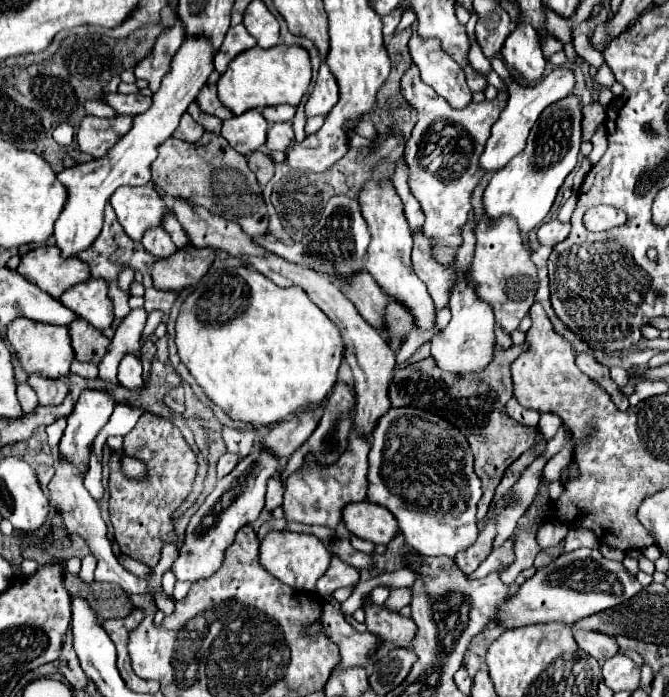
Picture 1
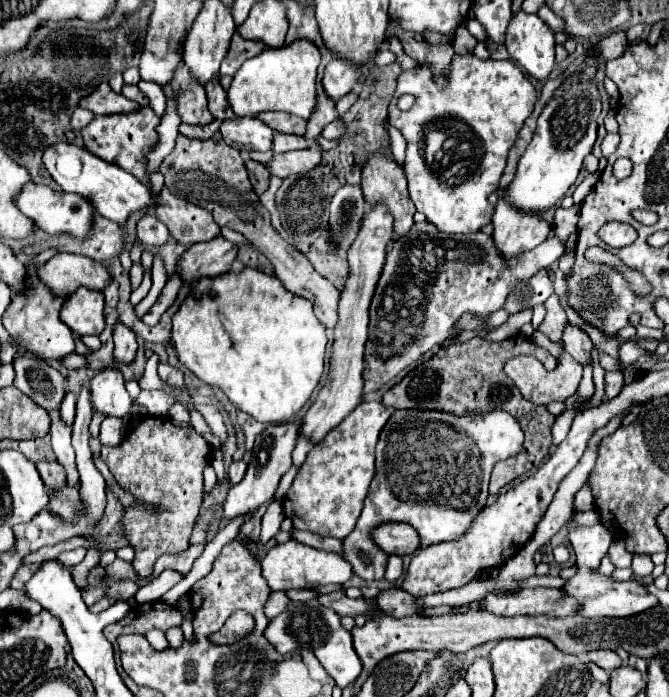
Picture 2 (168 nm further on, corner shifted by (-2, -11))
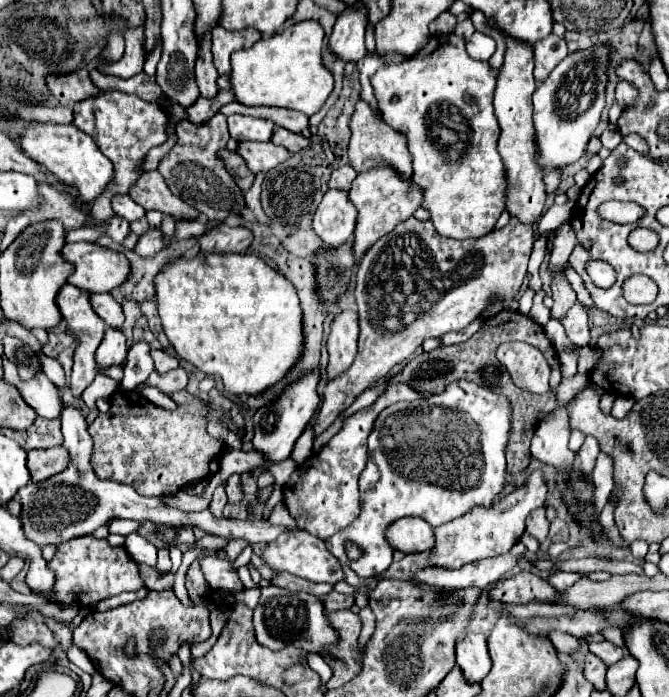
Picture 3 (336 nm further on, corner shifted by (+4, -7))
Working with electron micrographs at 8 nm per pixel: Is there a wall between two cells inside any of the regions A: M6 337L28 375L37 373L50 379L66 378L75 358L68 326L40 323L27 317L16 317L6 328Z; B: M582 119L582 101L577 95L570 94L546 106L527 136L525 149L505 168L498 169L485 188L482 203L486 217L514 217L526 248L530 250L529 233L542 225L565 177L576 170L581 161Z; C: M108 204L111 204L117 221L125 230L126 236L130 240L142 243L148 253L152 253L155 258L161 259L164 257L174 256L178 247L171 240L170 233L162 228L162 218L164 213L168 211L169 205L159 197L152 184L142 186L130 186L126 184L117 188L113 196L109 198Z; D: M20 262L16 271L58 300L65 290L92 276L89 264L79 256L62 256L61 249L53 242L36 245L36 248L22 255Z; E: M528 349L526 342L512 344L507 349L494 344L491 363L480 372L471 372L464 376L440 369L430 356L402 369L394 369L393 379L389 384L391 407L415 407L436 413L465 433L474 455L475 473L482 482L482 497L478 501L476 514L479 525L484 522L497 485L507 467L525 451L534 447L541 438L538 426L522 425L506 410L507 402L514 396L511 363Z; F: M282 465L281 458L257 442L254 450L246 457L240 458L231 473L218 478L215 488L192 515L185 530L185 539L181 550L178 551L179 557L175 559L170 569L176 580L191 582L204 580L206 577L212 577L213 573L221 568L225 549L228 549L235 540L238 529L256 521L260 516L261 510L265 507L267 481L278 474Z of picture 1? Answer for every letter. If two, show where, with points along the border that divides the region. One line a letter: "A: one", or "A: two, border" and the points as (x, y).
A: one
B: one
C: two, border (160, 227), (150, 227), (143, 234), (140, 241)
D: one
E: one
F: one

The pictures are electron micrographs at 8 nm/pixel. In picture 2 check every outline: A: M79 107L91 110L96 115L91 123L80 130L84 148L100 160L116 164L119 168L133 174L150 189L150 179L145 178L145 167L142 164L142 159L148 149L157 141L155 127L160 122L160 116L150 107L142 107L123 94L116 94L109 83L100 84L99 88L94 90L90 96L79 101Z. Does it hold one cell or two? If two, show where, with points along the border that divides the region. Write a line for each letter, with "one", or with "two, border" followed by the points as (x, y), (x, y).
A: two, border (142, 109), (131, 113), (96, 115)

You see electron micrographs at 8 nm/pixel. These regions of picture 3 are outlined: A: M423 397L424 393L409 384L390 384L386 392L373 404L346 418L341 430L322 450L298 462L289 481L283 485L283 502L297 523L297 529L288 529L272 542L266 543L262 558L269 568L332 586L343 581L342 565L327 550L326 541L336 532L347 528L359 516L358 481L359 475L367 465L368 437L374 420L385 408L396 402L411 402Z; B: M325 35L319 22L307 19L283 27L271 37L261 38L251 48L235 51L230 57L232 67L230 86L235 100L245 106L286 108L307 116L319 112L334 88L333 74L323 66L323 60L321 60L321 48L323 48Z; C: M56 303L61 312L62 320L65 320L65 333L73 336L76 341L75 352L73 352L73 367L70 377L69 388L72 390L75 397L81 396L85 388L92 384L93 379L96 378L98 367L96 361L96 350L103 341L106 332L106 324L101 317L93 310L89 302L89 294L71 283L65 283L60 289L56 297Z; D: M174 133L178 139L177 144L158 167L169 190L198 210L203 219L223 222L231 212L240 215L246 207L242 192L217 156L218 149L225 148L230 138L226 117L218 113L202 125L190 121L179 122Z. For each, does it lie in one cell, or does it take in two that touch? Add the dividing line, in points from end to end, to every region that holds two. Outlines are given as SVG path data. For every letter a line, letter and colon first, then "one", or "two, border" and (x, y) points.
A: two, border (297, 529), (305, 529), (325, 541)
B: one
C: one
D: one

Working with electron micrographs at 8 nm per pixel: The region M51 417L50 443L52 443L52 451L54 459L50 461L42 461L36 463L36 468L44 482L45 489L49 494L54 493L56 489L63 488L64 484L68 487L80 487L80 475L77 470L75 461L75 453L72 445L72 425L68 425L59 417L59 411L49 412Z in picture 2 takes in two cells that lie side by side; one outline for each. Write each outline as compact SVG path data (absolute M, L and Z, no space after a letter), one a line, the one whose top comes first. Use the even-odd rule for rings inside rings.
M59 411L49 412L51 417L50 443L54 459L64 468L66 485L80 487L80 475L77 470L75 453L72 445L72 425L68 425L59 417Z
M55 459L37 462L36 468L49 494L54 493L58 488L63 488L66 483L66 475L64 475L64 468L60 467Z

